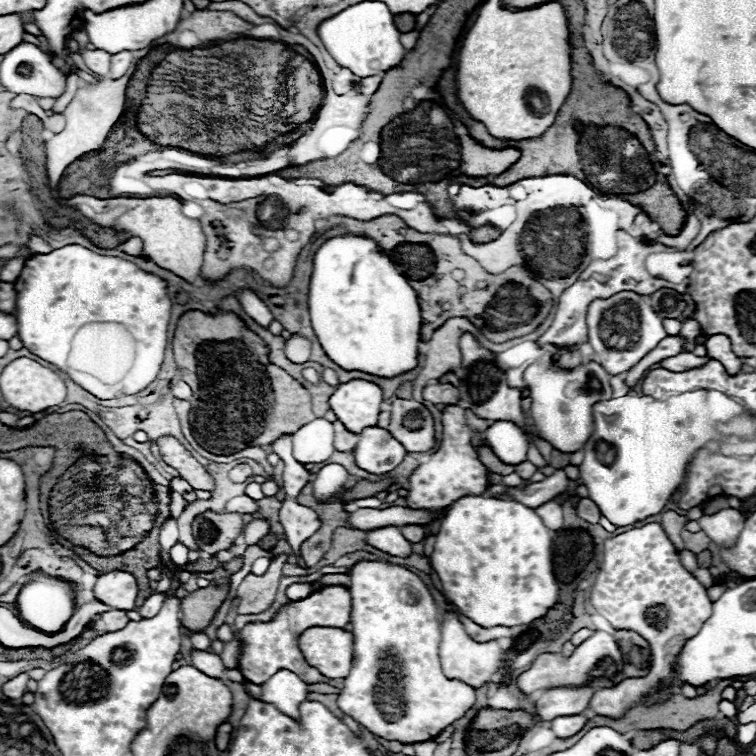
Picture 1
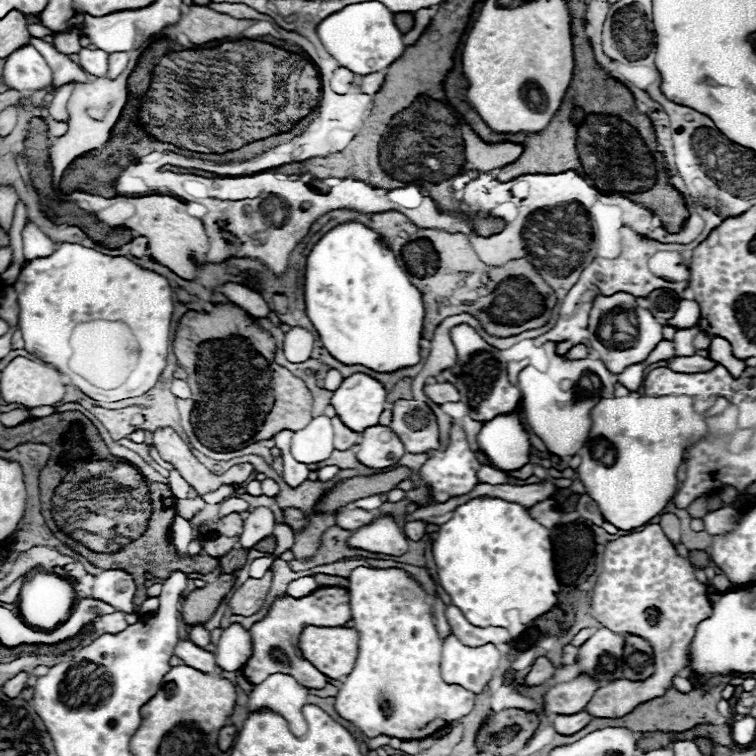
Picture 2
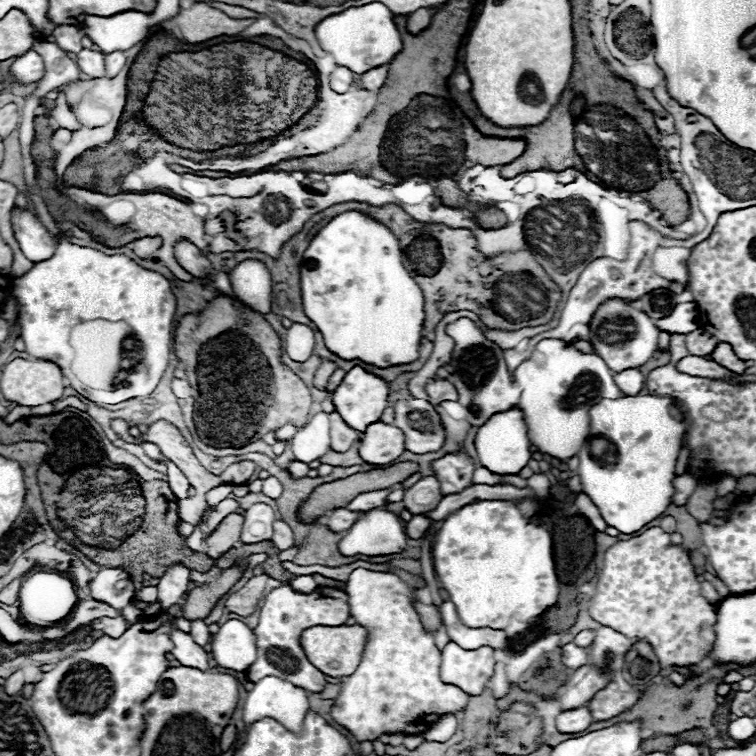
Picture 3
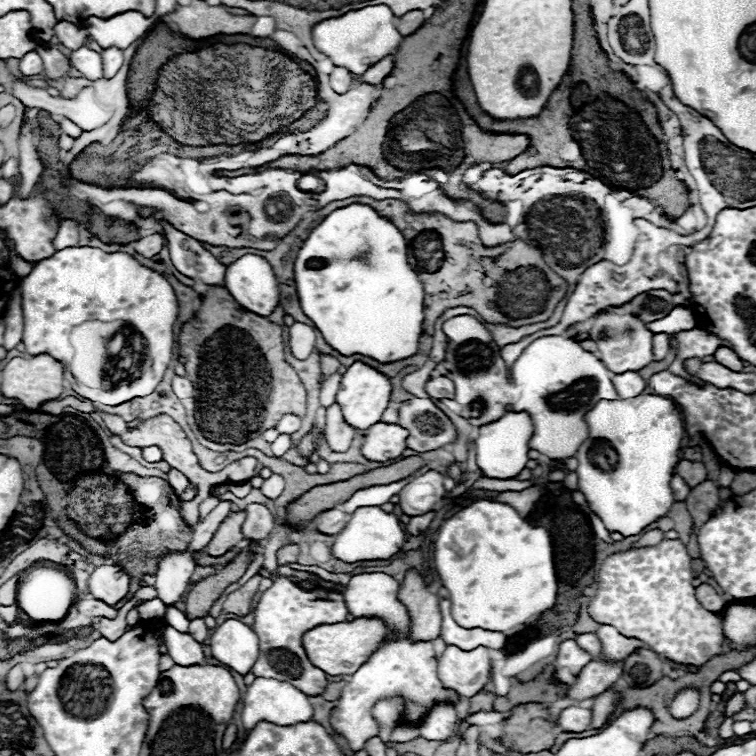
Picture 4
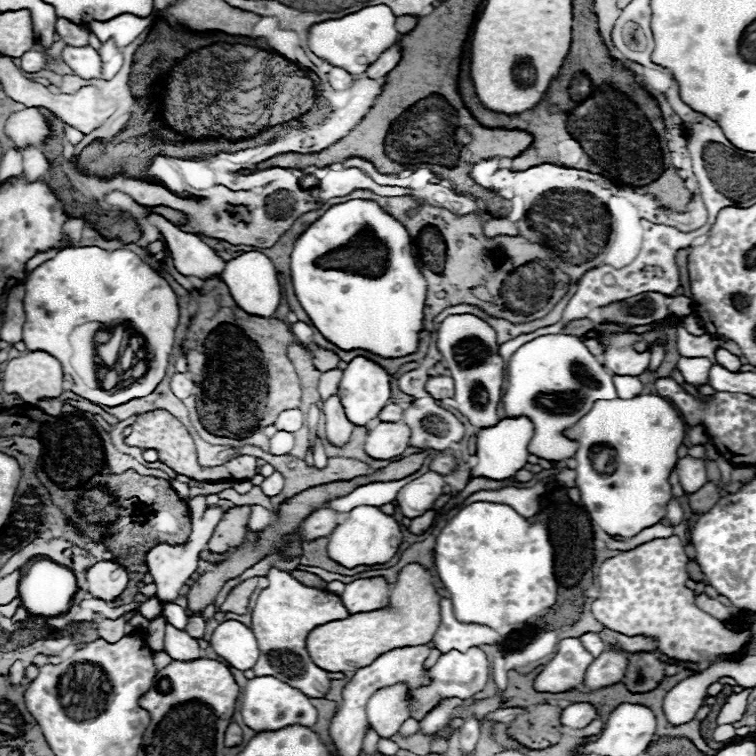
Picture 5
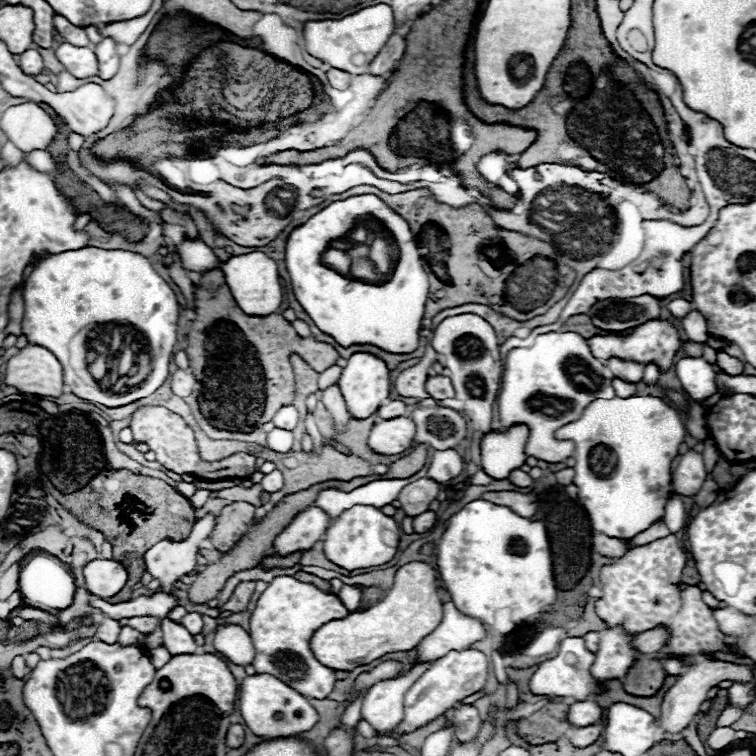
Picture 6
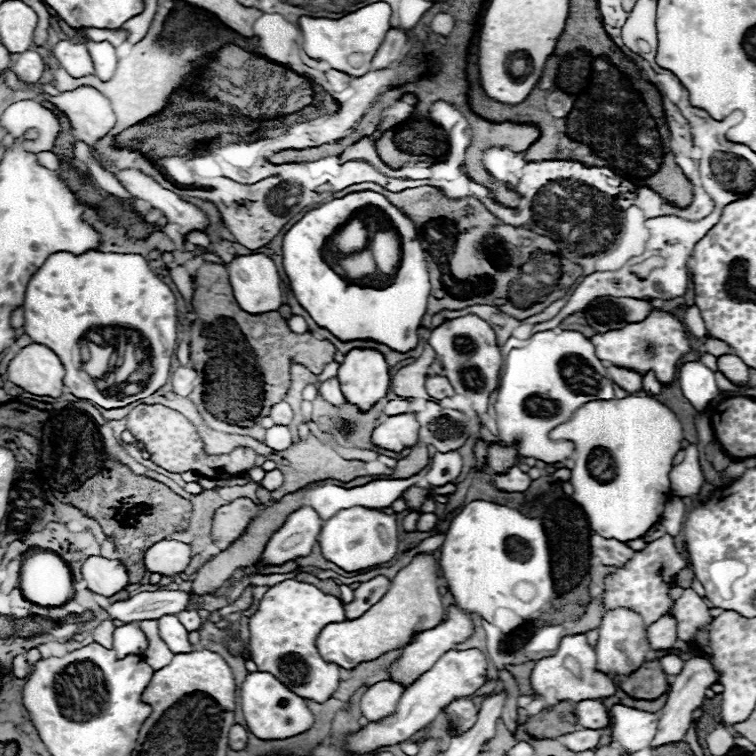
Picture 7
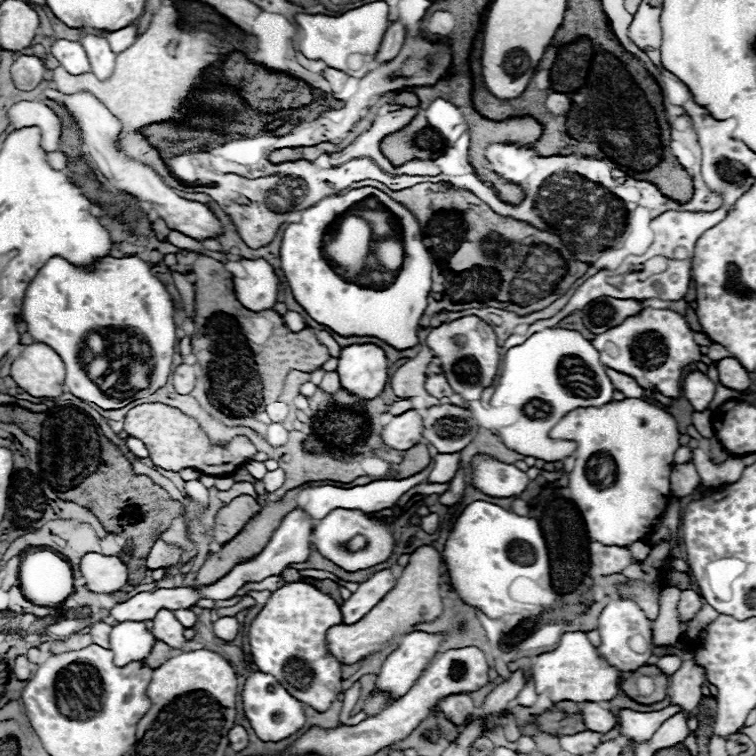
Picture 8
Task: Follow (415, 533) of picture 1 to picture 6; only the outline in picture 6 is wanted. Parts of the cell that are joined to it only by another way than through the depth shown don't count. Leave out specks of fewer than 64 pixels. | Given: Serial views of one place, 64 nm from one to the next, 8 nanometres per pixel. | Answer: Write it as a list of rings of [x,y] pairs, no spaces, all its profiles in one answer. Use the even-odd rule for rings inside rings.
[[[428,510],[428,512],[414,518],[414,532],[422,534],[422,532],[430,530],[434,524],[436,524],[436,514],[432,510]]]

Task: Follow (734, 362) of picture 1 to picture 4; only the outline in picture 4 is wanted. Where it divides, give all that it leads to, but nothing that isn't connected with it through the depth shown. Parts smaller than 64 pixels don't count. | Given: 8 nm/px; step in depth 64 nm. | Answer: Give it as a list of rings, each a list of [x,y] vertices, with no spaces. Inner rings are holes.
[[[720,346],[716,352],[714,352],[714,360],[726,368],[730,368],[732,372],[742,372],[744,368],[744,362],[738,358],[738,354],[728,348],[728,346]]]

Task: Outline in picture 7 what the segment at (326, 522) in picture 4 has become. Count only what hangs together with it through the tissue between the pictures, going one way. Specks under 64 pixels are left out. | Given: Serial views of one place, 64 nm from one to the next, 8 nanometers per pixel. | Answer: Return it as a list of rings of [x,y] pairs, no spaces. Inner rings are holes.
[[[302,506],[288,516],[284,526],[270,538],[262,560],[270,564],[284,564],[300,556],[308,556],[324,520],[310,506]]]

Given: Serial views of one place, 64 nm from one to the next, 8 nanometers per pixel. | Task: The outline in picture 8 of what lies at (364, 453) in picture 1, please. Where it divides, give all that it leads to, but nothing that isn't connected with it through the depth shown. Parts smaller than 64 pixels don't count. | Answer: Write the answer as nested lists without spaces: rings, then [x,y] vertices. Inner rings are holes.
[[[416,410],[394,416],[380,432],[382,442],[394,450],[408,450],[422,440],[422,418]]]

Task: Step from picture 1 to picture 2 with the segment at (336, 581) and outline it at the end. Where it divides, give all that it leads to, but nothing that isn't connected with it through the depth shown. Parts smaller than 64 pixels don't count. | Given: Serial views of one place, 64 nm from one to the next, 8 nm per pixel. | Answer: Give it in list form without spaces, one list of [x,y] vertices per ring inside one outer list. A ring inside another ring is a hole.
[[[316,574],[314,576],[315,581],[320,587],[323,586],[339,586],[343,588],[347,588],[349,581],[346,578],[338,577],[338,576],[330,576],[326,574]]]

